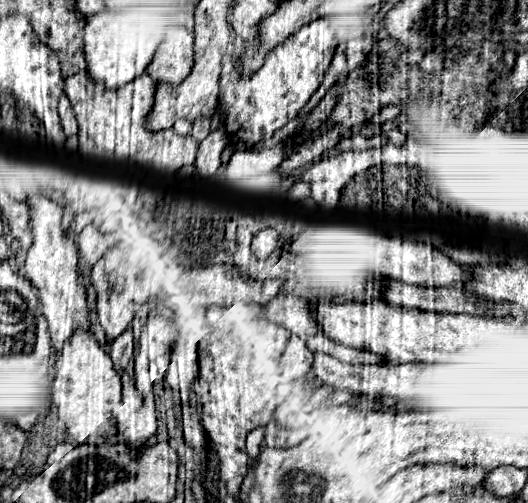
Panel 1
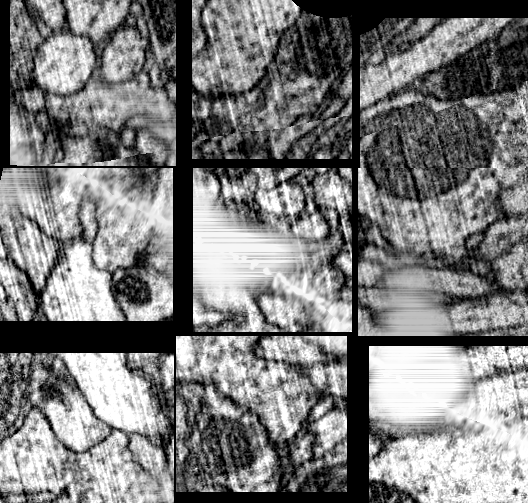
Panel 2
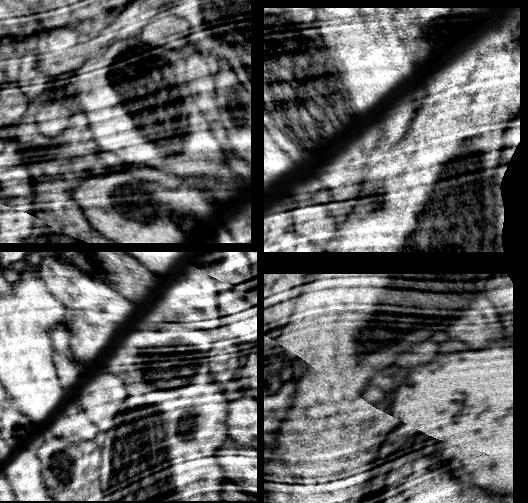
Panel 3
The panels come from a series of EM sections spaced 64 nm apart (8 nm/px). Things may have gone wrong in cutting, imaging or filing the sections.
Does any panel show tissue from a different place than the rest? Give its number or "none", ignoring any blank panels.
3

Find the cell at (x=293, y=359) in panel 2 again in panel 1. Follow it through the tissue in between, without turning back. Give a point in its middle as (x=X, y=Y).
(x=291, y=313)

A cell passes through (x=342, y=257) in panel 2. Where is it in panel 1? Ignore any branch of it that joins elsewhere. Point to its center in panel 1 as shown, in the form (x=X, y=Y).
(x=386, y=257)

